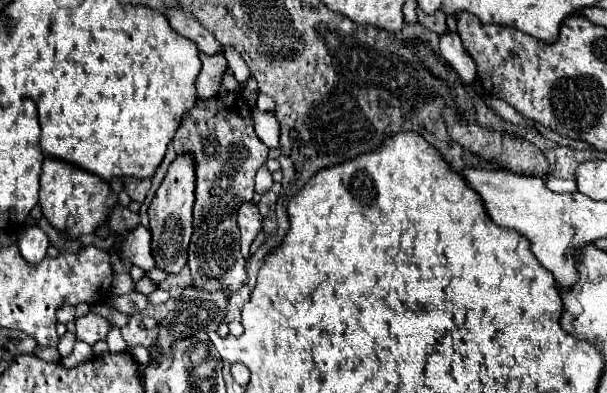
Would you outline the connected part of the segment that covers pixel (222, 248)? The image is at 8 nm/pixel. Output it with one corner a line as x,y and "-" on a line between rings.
240,94
198,100
184,114
172,146
176,154
192,150
196,158
194,234
188,248
192,286
208,292
222,290
230,298
246,282
246,260
240,254
236,210
252,198
256,170
266,162
268,146
256,136
252,112

